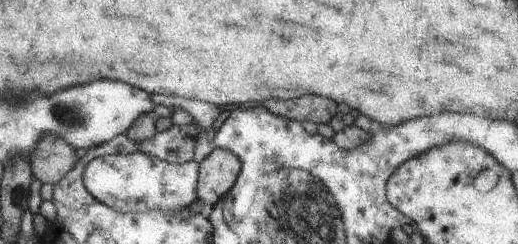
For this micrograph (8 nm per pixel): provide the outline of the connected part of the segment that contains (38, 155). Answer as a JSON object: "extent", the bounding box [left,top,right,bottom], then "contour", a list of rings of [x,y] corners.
{"extent":[28,136,76,185],"contour":[[[42,136],[30,151],[28,160],[32,176],[40,184],[56,185],[74,165],[76,165],[74,149],[59,136]]]}

